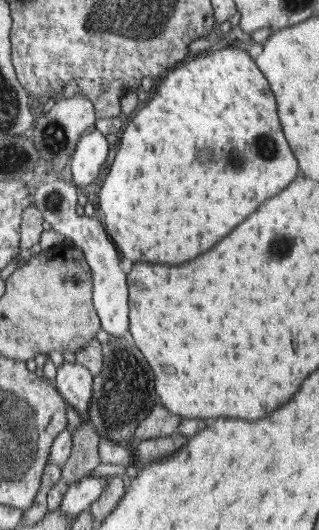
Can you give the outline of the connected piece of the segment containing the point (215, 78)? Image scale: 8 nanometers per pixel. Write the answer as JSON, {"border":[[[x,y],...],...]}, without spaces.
{"border":[[[226,48],[216,52],[211,51],[211,54],[203,56],[200,54],[189,56],[178,62],[161,80],[157,91],[151,94],[149,103],[140,111],[137,110],[137,114],[127,122],[113,164],[99,191],[98,209],[101,215],[105,215],[105,229],[111,235],[117,249],[123,253],[123,257],[131,261],[145,261],[145,263],[181,263],[209,251],[217,241],[229,235],[249,213],[253,213],[261,203],[275,197],[279,191],[283,191],[295,179],[295,175],[297,175],[297,159],[293,157],[283,137],[281,123],[277,119],[277,103],[269,89],[267,78],[247,51],[240,48]]]}

